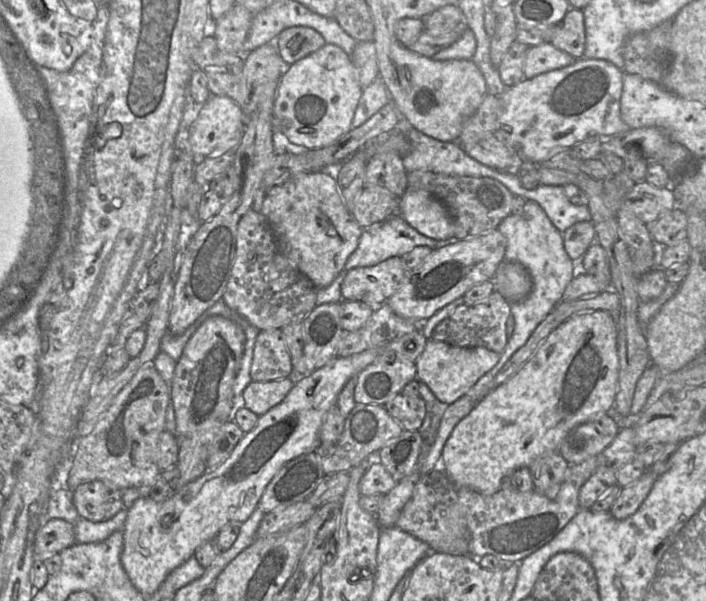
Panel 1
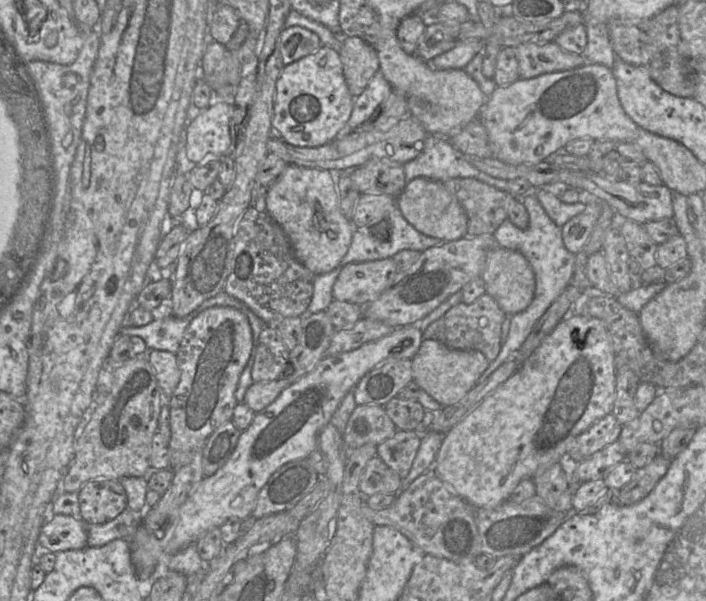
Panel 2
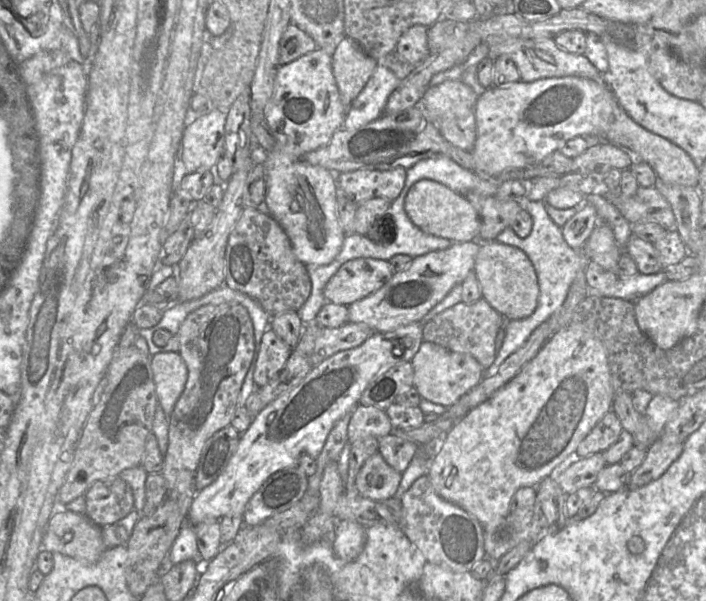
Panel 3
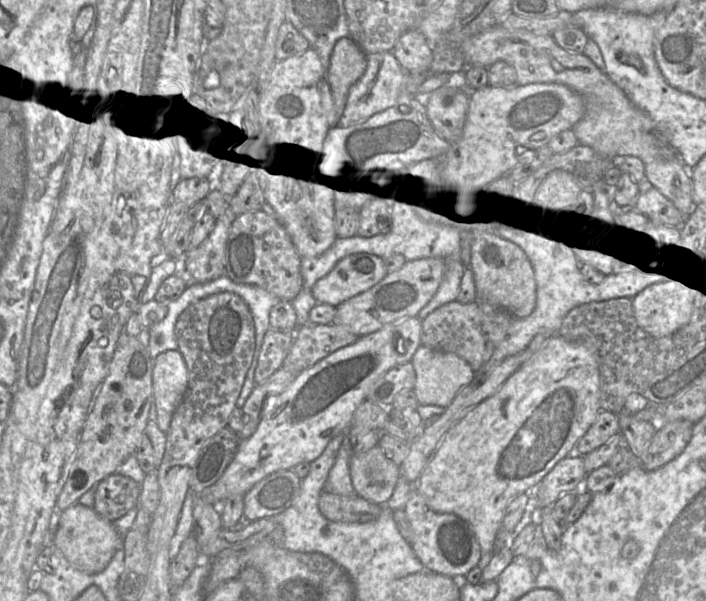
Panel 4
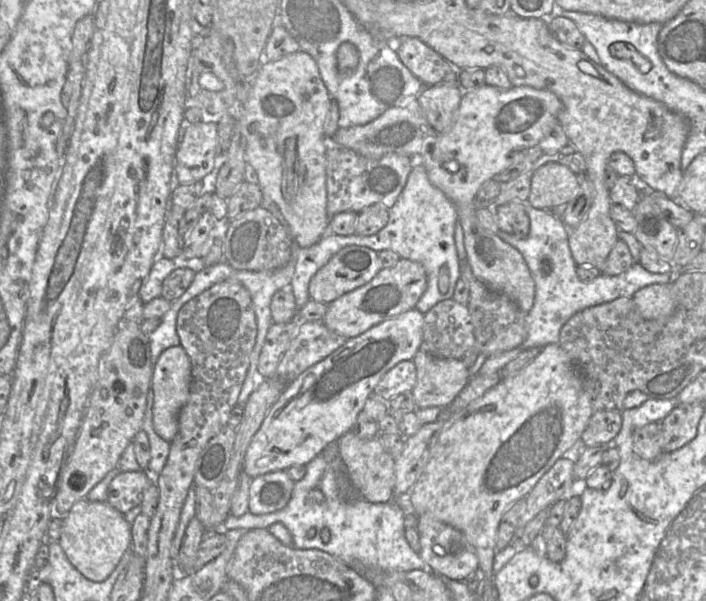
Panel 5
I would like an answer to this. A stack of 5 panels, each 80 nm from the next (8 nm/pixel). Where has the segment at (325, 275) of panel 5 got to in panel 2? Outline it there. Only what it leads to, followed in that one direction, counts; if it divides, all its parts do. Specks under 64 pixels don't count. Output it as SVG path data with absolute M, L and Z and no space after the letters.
M393 257L348 263L333 284L333 298L367 305L379 298L398 272Z

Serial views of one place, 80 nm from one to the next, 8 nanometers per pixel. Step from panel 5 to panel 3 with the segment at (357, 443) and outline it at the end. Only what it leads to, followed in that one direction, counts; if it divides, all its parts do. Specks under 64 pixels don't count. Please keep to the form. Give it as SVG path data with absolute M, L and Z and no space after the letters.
M377 451L360 468L355 488L361 496L382 502L394 497L401 479L402 473L392 468Z

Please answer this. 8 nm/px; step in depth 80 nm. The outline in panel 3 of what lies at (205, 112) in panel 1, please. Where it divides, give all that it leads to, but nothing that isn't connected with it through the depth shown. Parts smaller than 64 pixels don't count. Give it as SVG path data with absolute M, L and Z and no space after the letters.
M214 108L184 129L180 142L187 174L213 169L226 147L227 110Z

